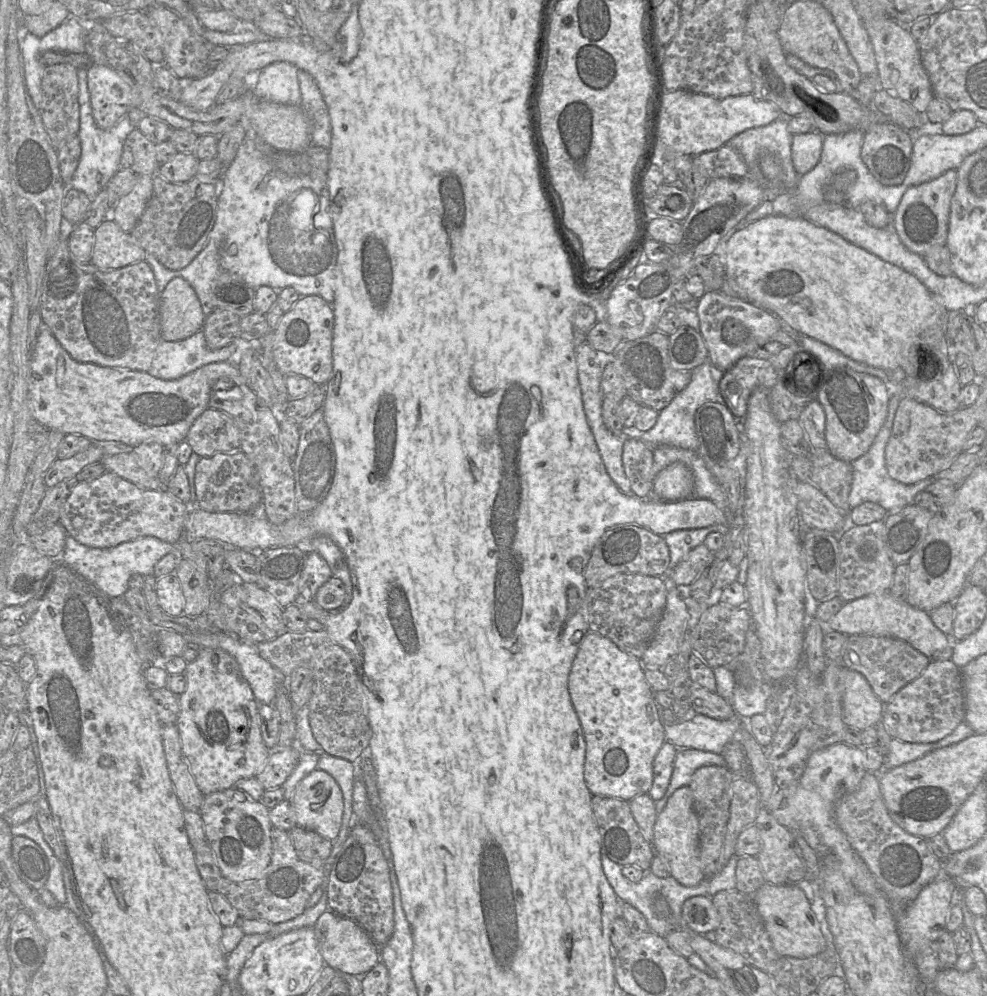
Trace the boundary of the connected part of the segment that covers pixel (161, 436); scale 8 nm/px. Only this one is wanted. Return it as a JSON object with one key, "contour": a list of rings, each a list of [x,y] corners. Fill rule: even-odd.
{"contour":[[[44,322],[40,325],[39,334],[33,351],[31,352],[30,360],[30,376],[29,376],[29,407],[35,417],[35,419],[49,430],[61,432],[67,434],[77,434],[85,436],[92,441],[117,441],[126,445],[136,447],[145,441],[155,441],[163,445],[164,447],[169,444],[178,443],[186,440],[187,433],[196,420],[196,418],[208,408],[209,399],[214,383],[221,379],[228,378],[236,385],[244,383],[243,378],[240,375],[238,366],[234,361],[213,362],[204,365],[195,371],[182,376],[175,380],[164,380],[151,376],[147,372],[131,370],[129,368],[122,367],[105,367],[94,363],[82,363],[74,360],[68,352],[61,346],[58,340],[55,338],[48,325]]]}

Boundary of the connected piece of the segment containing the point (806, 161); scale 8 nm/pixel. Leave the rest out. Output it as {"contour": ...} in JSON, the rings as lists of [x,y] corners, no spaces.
{"contour":[[[818,131],[792,136],[791,158],[799,176],[806,174],[819,161],[822,151],[823,135]]]}

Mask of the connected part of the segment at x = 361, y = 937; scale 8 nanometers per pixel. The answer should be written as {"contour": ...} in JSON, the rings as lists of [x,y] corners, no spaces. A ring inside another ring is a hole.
{"contour":[[[330,909],[318,918],[314,925],[314,932],[325,964],[336,969],[338,974],[351,974],[362,979],[380,961],[380,947],[370,935],[352,919]]]}

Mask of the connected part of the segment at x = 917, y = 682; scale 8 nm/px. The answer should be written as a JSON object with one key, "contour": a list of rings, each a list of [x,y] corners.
{"contour":[[[951,659],[932,660],[919,677],[901,688],[883,709],[888,734],[908,743],[933,743],[949,735],[965,719],[961,668]]]}

